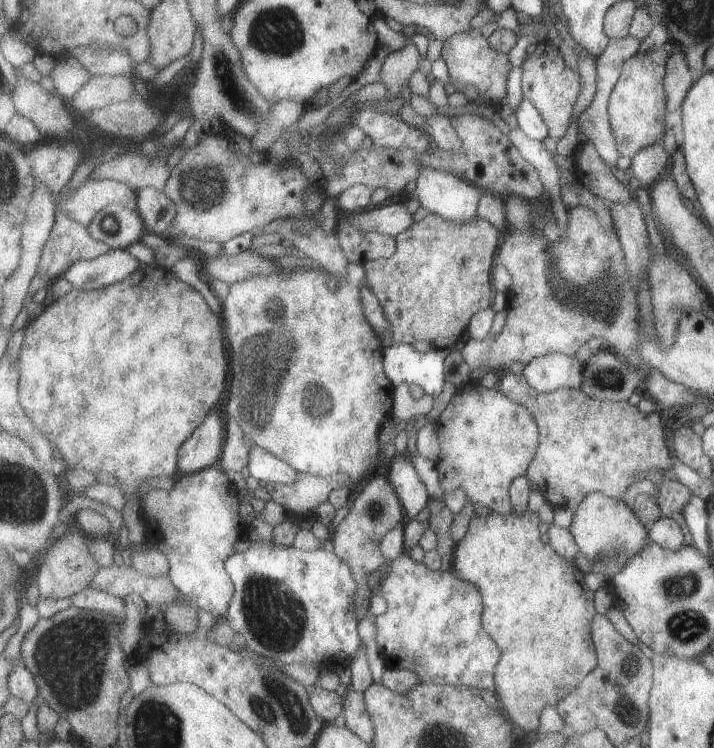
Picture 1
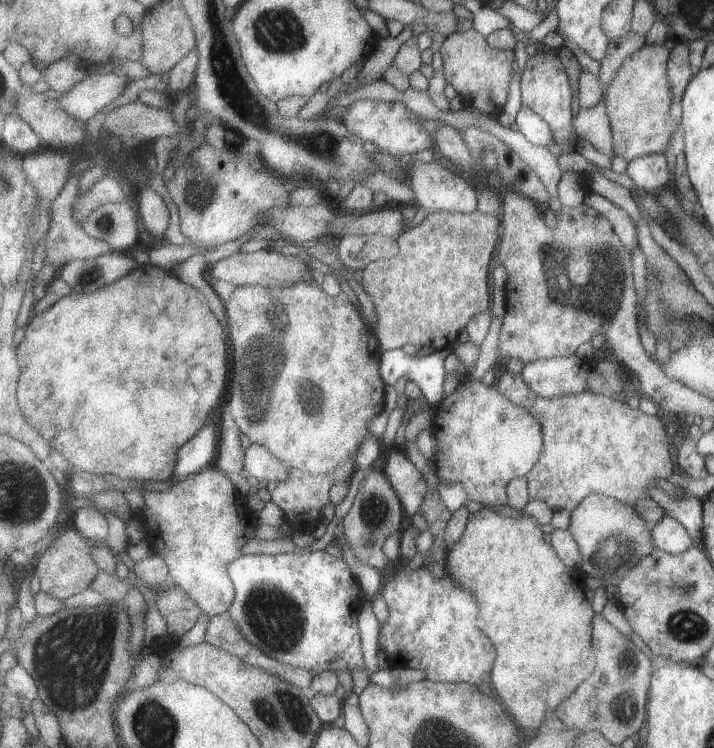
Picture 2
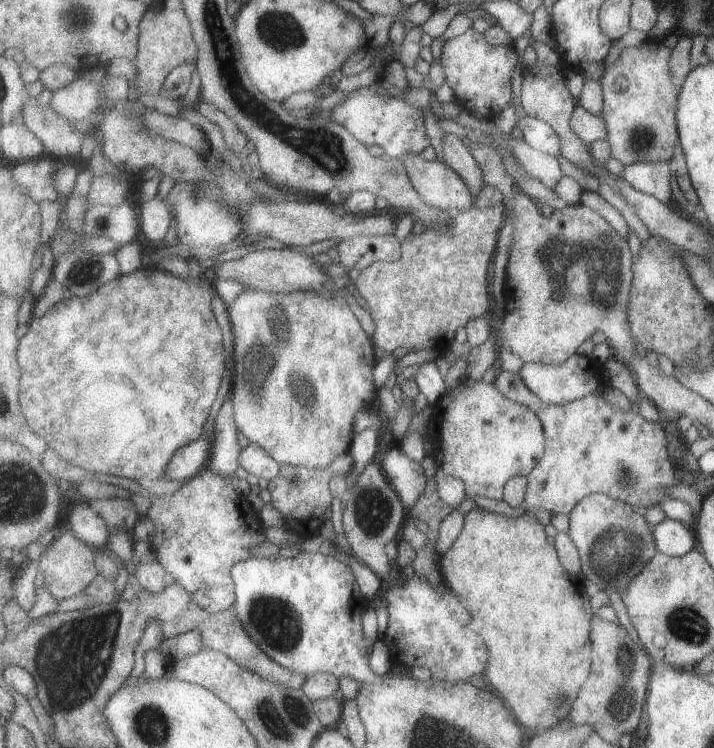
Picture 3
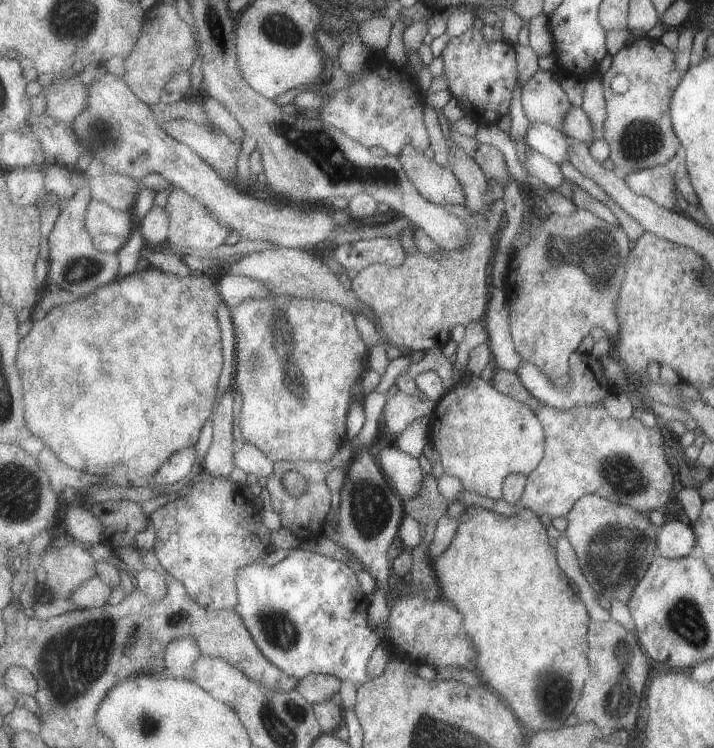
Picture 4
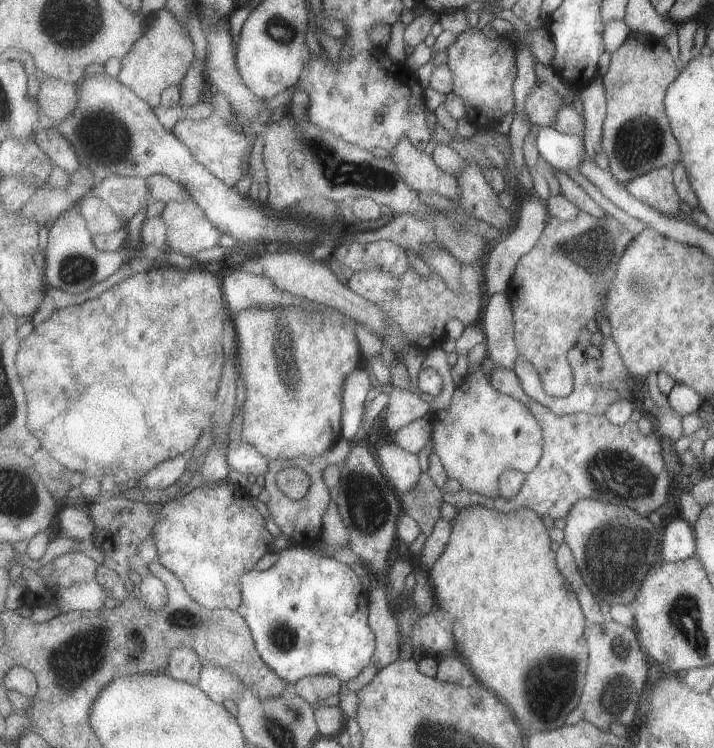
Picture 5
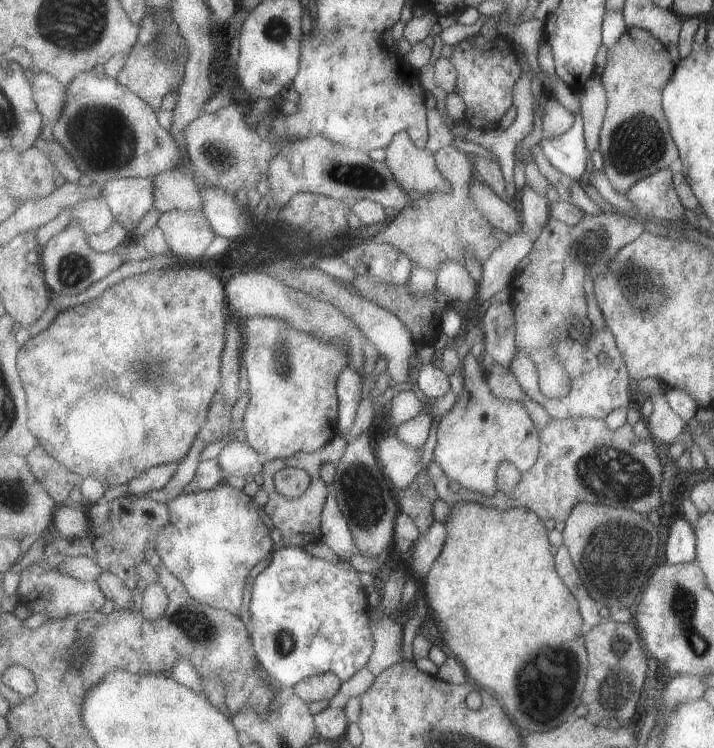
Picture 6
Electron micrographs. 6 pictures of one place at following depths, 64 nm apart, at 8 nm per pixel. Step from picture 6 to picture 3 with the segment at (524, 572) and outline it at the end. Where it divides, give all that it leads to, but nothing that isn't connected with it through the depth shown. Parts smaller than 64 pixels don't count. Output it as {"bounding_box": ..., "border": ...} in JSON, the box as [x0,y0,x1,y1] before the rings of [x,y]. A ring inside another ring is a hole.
{"bounding_box":[441,508,593,732],"border":[[[473,508],[463,516],[463,534],[453,548],[445,552],[441,570],[445,584],[461,598],[465,594],[473,622],[469,626],[475,626],[473,632],[487,644],[489,660],[483,670],[487,684],[497,696],[507,700],[507,706],[521,726],[533,732],[557,728],[569,714],[583,680],[591,674],[589,626],[593,610],[591,598],[585,596],[579,584],[557,560],[557,552],[545,536],[545,526],[541,526],[529,512],[523,512],[519,518],[505,518],[501,514]]]}

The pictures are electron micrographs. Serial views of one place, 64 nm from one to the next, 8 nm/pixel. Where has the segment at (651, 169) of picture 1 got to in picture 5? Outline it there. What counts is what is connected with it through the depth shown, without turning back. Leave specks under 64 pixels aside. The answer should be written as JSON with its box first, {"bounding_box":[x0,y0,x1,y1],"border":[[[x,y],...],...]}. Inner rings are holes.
{"bounding_box":[625,168,681,218],"border":[[[659,168],[659,170],[647,172],[627,182],[625,188],[633,198],[641,200],[651,210],[657,210],[659,214],[665,214],[667,218],[681,216],[681,210],[679,210],[681,198],[673,186],[673,170]]]}

